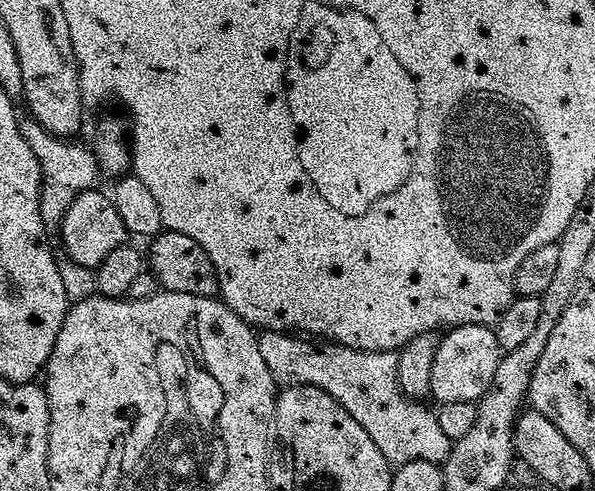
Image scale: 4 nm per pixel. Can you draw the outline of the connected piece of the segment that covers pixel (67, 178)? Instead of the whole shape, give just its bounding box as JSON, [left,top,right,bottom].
[20,117,99,228]

